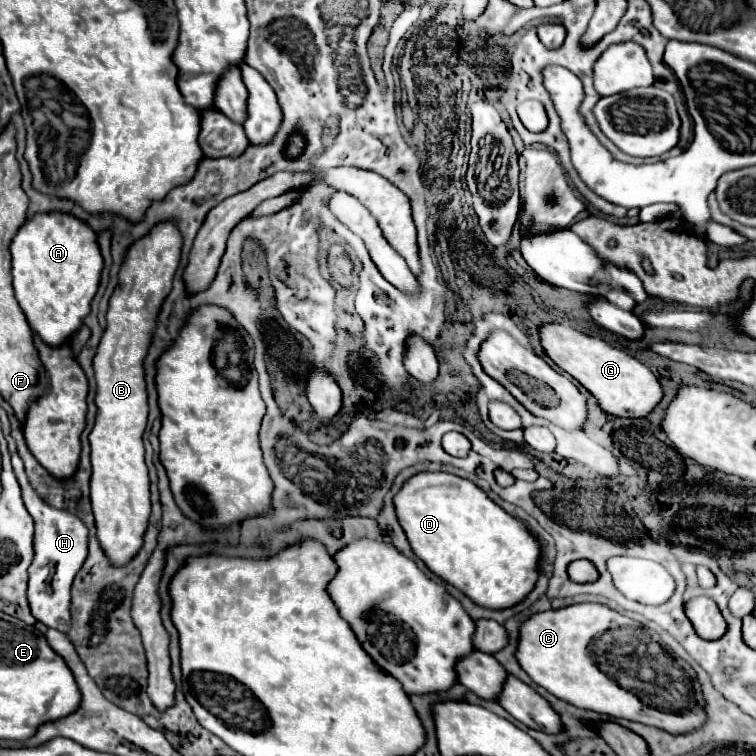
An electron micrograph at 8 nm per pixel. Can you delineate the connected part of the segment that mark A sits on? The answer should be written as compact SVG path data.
M34 215L14 237L10 251L16 299L32 333L50 347L68 343L84 325L100 285L104 261L94 231L70 215Z

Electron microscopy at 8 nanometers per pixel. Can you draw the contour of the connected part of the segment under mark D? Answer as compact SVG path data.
M418 473L404 483L394 505L416 557L476 605L494 611L510 609L536 587L538 541L520 519L508 515L472 481L450 473Z

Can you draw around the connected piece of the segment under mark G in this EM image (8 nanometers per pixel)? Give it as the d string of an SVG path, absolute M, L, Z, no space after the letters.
M560 323L544 325L540 337L546 355L578 383L582 383L598 399L604 413L620 419L648 417L648 413L652 413L652 409L662 401L664 389L656 375L626 351Z

